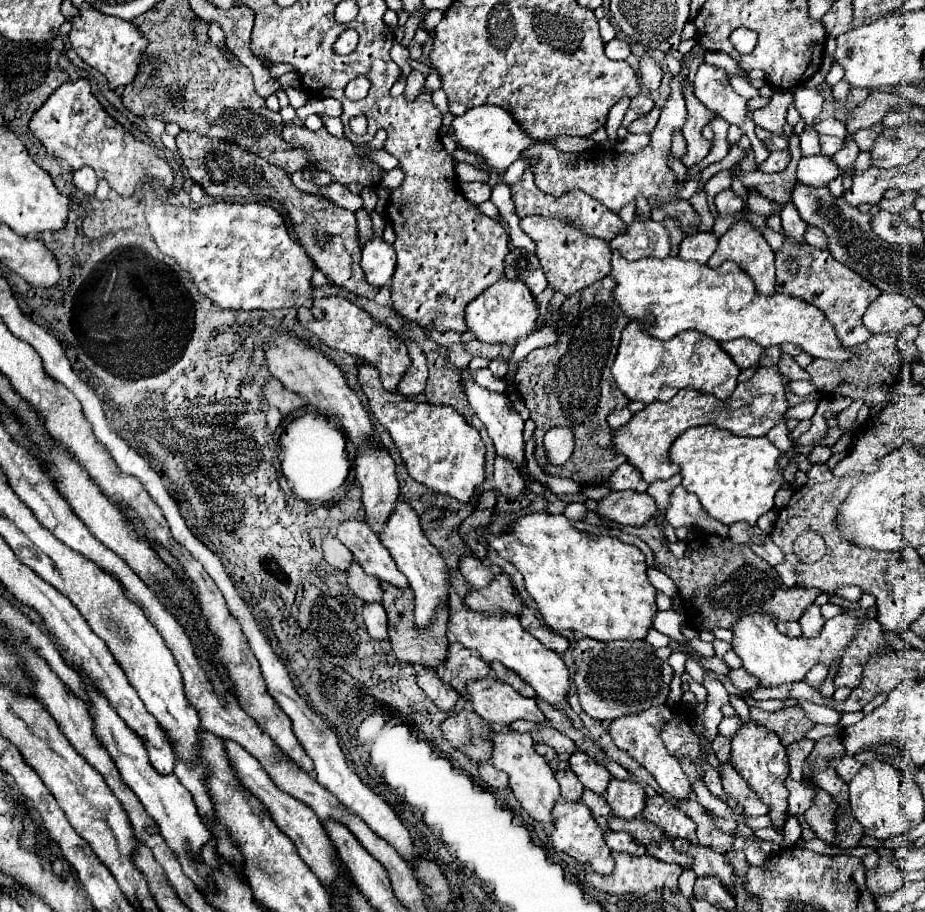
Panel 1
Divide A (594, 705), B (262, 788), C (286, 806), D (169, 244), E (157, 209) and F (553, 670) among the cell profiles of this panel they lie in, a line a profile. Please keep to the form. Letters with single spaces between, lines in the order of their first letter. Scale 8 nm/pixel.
A
B C
D E
F

